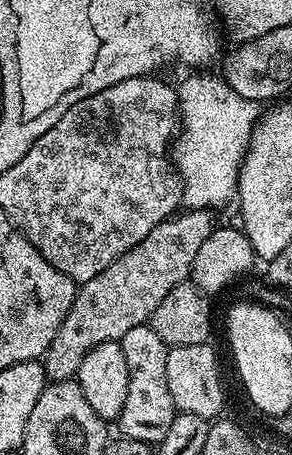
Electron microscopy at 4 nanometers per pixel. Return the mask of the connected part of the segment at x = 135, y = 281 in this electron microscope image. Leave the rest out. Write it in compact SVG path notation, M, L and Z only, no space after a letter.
M189 208L175 213L160 224L156 224L156 228L152 228L152 232L148 232L148 236L144 236L144 240L140 240L140 244L128 248L128 252L124 252L119 258L112 260L112 264L108 264L108 268L104 268L104 272L96 272L96 276L92 276L92 280L81 283L74 295L72 308L68 308L52 344L45 352L44 365L47 379L50 382L71 381L77 375L80 360L84 360L84 356L88 356L88 352L92 352L92 348L96 348L96 344L119 341L124 336L124 332L137 326L147 325L152 312L156 312L156 307L160 305L160 300L164 300L164 296L168 296L168 292L172 292L172 288L176 288L176 284L189 279L192 264L196 260L196 252L200 252L204 240L208 240L208 236L216 229L214 216L208 210Z

